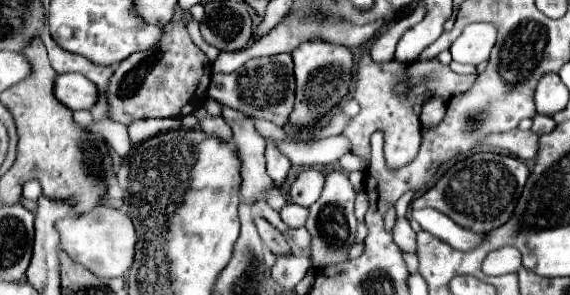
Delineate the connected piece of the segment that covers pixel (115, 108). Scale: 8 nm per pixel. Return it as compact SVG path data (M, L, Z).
M171 21L163 27L163 39L151 51L139 51L119 63L115 73L109 79L105 97L109 105L109 119L131 125L137 119L149 119L149 117L185 117L191 115L195 109L199 109L207 97L207 87L211 81L211 63L207 55L193 43L187 27L179 21Z

